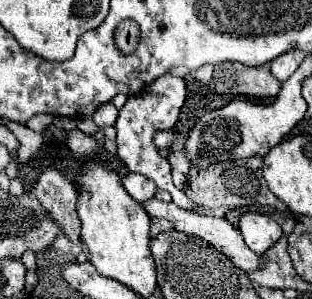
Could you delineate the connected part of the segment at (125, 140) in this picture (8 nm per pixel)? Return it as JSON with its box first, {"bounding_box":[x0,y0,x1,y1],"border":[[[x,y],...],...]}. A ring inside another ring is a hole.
{"bounding_box":[115,74,199,210],"border":[[[165,74],[165,76],[159,76],[155,82],[153,82],[153,88],[147,88],[141,96],[133,96],[127,100],[127,104],[119,110],[119,118],[115,122],[115,128],[117,128],[117,154],[119,158],[125,162],[125,166],[131,170],[131,172],[137,172],[137,174],[143,174],[147,178],[151,178],[155,182],[155,186],[159,190],[167,190],[171,196],[173,196],[173,202],[179,206],[179,208],[189,208],[189,210],[199,210],[199,206],[195,202],[191,202],[181,190],[175,188],[173,180],[171,180],[171,166],[169,162],[159,156],[155,144],[153,144],[153,136],[155,132],[159,130],[171,130],[179,118],[179,110],[185,102],[185,80],[179,78],[179,76],[171,76],[171,74]]]}

